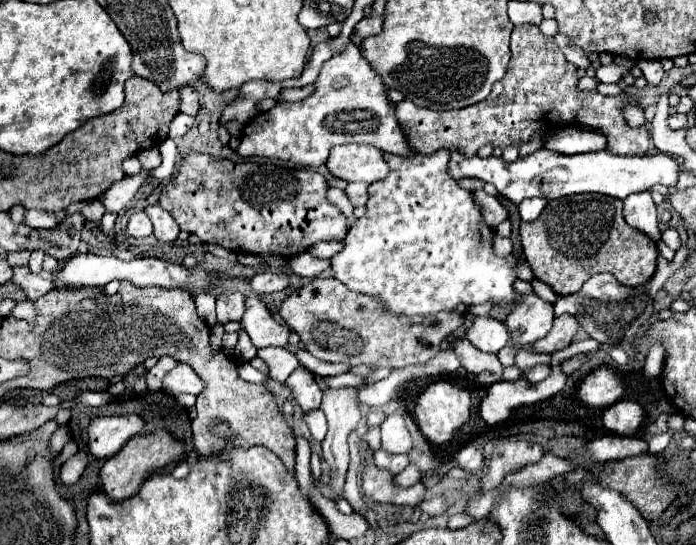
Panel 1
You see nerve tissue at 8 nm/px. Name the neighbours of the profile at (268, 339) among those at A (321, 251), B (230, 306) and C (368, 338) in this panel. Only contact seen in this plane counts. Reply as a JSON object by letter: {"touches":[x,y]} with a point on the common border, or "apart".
{"A":"apart","B":{"touches":[245,308]},"C":{"touches":[286,325]}}

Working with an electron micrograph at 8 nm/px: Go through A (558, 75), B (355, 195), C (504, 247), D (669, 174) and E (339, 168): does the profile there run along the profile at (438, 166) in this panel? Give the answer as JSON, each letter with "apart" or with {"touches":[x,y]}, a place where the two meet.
{"A":{"touches":[432,152]},"B":{"touches":[367,195]},"C":{"touches":[494,252]},"D":{"touches":[447,167]},"E":{"touches":[386,174]}}

